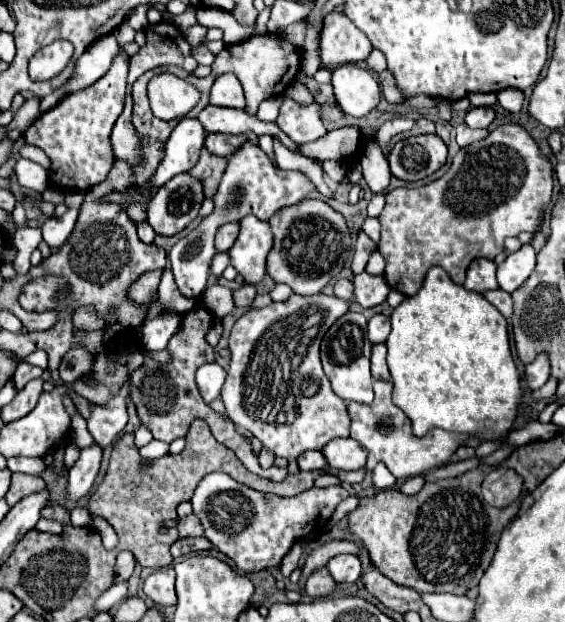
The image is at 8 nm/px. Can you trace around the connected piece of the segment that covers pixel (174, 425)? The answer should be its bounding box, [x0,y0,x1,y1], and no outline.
[130,308,288,482]

